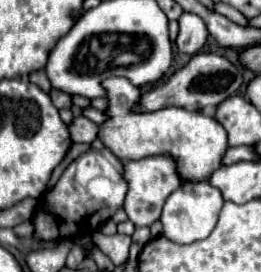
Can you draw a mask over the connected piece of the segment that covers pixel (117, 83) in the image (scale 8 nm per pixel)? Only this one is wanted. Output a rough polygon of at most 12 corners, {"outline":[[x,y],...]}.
{"outline":[[104,81],[100,141],[120,159],[172,155],[204,181],[228,147],[204,113],[130,113],[140,89]]}

